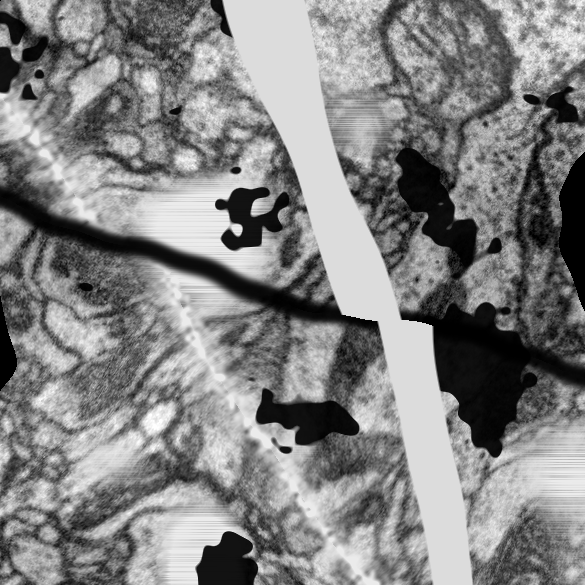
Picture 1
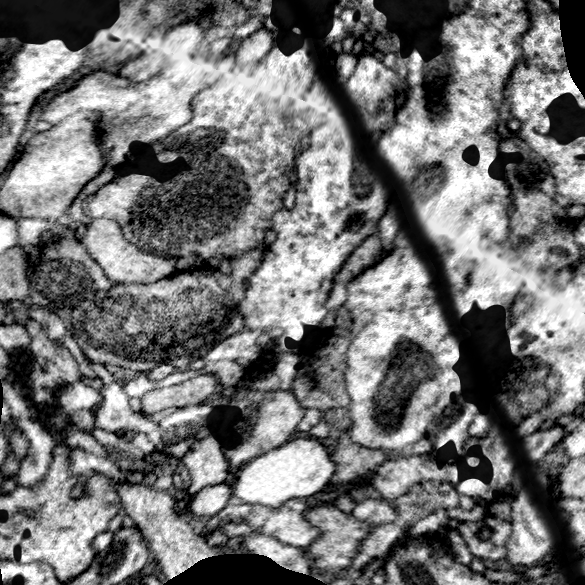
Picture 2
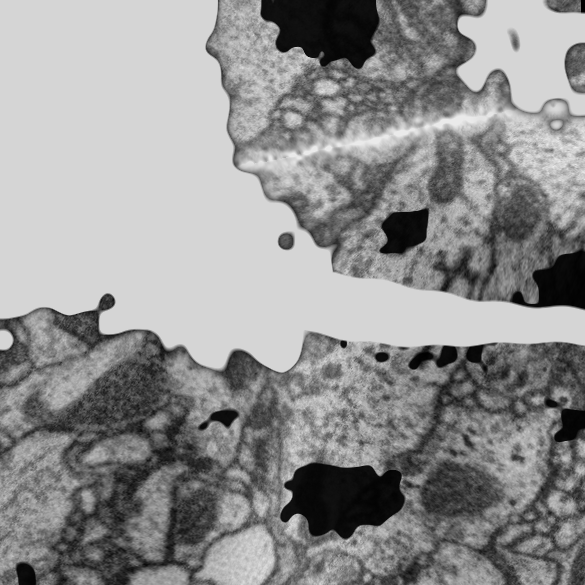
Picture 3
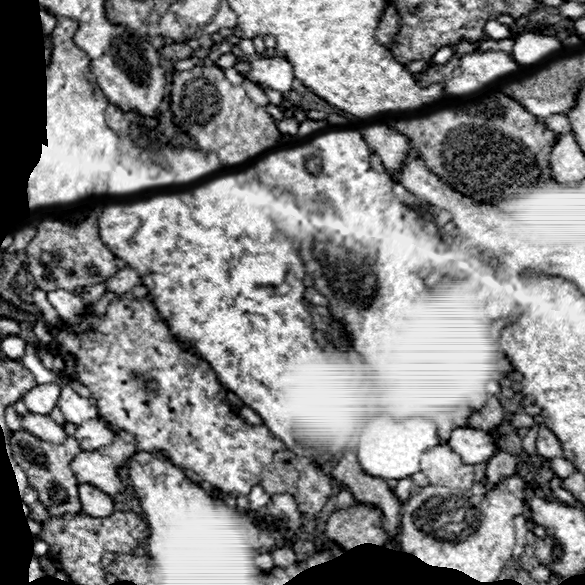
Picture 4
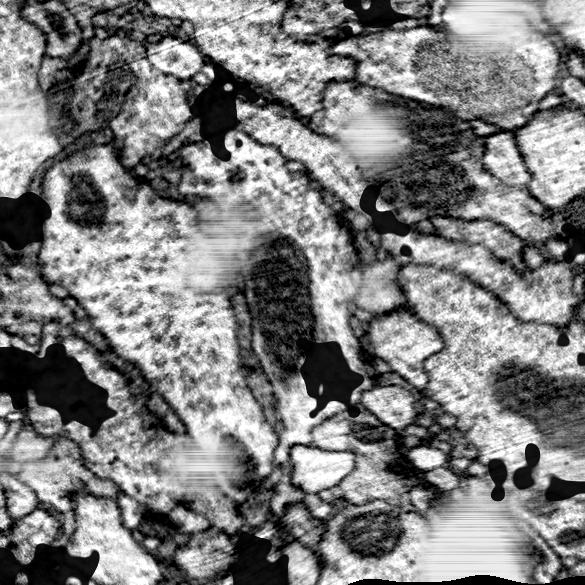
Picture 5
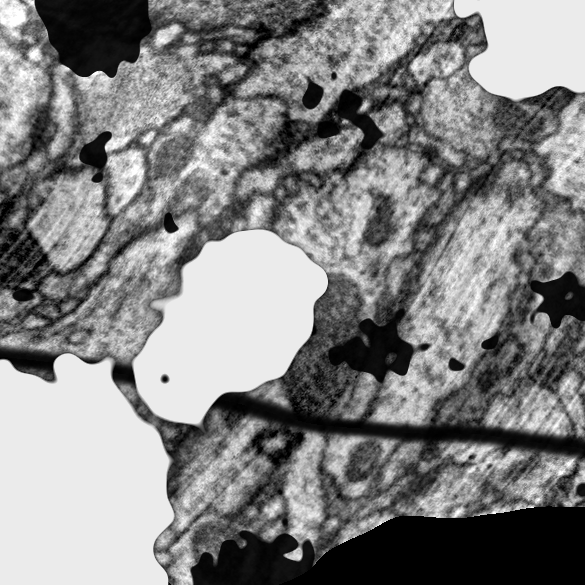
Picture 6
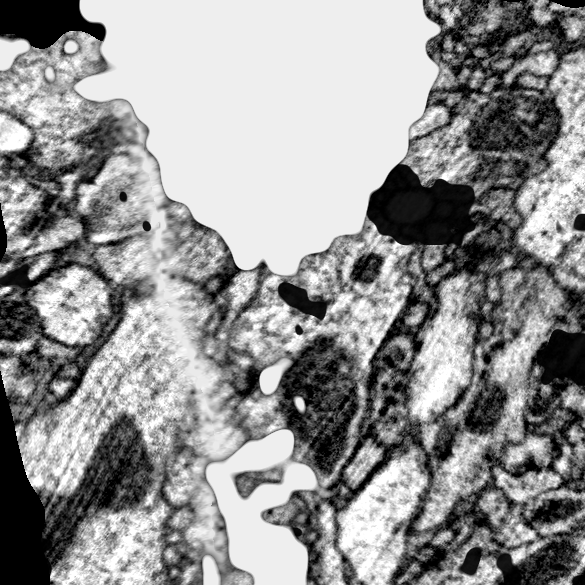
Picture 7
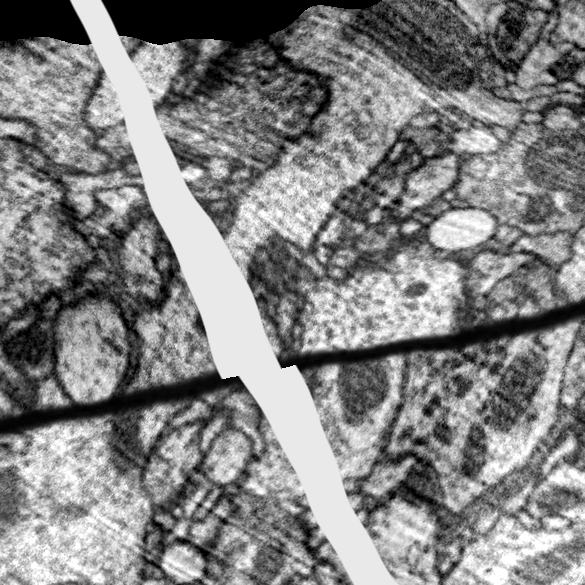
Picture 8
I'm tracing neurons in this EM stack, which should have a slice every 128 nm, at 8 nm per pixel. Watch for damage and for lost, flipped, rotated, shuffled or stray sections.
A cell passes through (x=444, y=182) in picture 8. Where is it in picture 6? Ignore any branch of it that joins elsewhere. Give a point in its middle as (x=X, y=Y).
(x=392, y=124)

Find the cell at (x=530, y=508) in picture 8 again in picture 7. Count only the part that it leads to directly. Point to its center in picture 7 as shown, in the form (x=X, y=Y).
(x=562, y=512)

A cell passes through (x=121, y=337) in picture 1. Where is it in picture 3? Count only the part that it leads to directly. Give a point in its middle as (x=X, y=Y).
(x=49, y=345)

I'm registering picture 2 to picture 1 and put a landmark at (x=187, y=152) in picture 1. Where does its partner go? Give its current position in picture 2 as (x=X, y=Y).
(x=252, y=37)

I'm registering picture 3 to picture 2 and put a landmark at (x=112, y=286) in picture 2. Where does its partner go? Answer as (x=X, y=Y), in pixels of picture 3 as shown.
(x=43, y=365)

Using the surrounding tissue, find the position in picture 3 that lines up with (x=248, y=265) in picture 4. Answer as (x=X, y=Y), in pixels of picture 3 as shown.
(x=329, y=373)

